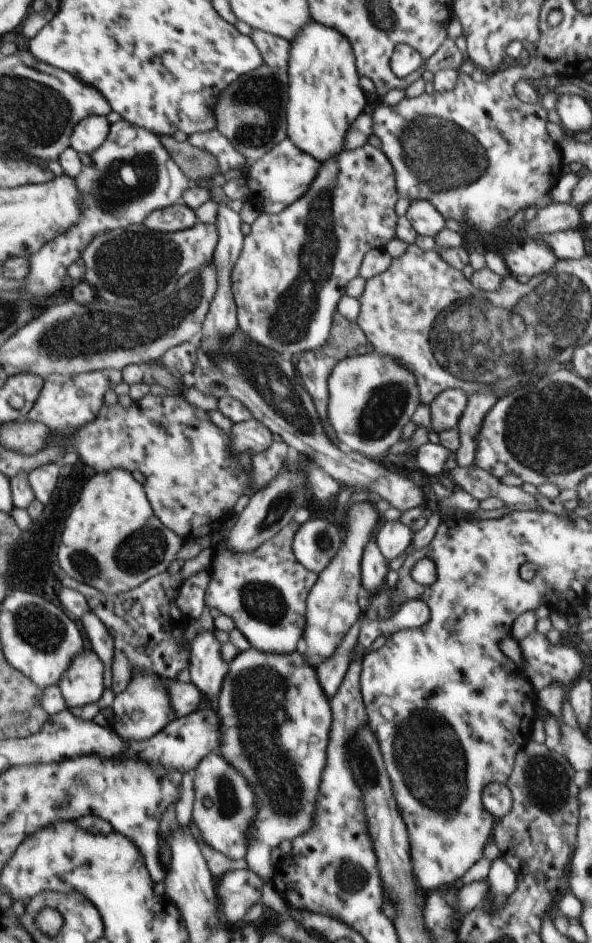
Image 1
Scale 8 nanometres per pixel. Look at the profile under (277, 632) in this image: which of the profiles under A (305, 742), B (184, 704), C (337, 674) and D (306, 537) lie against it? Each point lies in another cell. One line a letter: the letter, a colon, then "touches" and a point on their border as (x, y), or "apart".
A: touches (272, 652)
B: apart
C: apart
D: touches (295, 556)

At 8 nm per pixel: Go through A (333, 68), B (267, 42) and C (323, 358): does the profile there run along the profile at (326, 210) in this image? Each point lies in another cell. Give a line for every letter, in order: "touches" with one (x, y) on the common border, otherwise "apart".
A: touches (333, 156)
B: apart
C: touches (327, 337)

